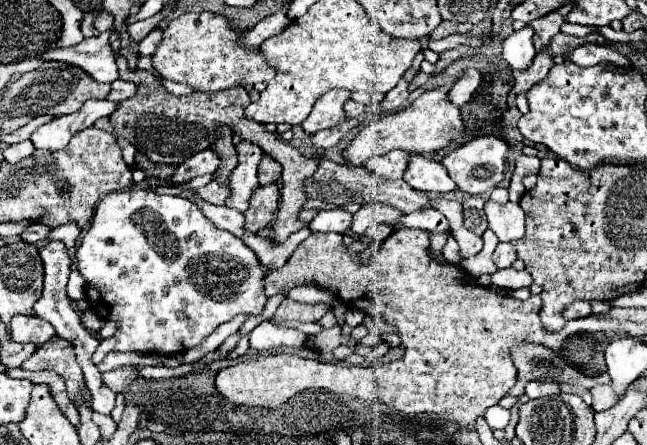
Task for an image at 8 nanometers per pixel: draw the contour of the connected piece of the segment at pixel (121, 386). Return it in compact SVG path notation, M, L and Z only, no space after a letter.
M117 367L117 369L113 369L113 371L103 373L103 383L105 383L111 391L115 391L115 393L125 391L125 387L127 387L133 379L137 379L137 371L135 371L133 367Z

